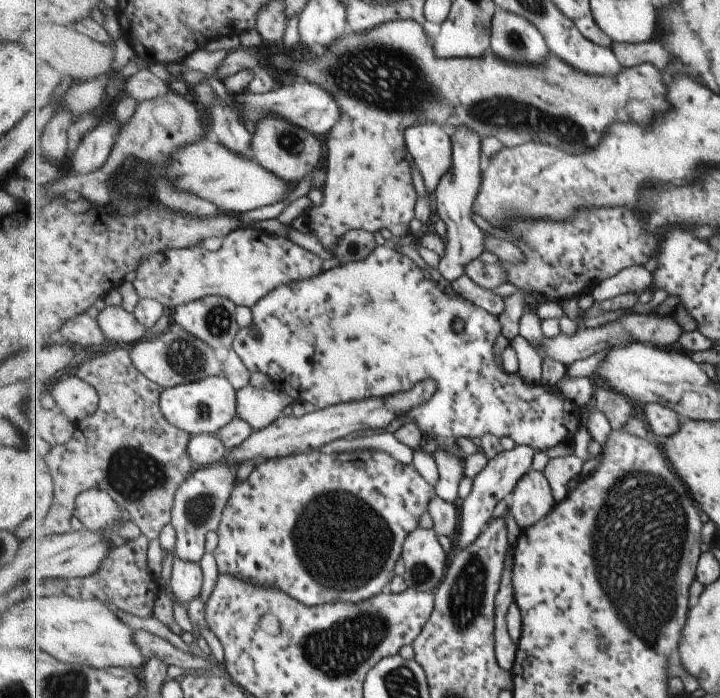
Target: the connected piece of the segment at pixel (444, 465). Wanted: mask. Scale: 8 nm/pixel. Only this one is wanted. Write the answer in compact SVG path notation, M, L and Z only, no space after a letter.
M437 450L433 456L440 471L440 478L434 490L444 502L453 504L453 502L457 502L459 482L464 477L466 456L461 458L461 456L455 456L453 452L445 452L445 450Z

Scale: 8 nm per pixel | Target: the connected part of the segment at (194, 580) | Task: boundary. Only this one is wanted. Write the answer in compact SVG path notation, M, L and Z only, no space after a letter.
M175 554L169 591L177 605L187 607L195 597L200 597L204 584L204 573L200 564L183 562Z

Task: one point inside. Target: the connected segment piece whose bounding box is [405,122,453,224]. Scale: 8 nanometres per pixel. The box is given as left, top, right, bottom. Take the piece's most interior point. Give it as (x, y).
(431, 149)

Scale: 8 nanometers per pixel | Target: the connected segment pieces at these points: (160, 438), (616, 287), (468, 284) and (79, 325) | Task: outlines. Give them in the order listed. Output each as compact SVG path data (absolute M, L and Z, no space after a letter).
M121 346L111 352L105 352L97 358L91 358L72 371L78 378L91 384L100 397L100 406L95 415L85 418L77 424L77 432L73 439L64 446L44 448L48 468L54 481L54 500L48 516L39 520L23 521L13 532L17 540L25 536L47 537L71 532L71 516L74 516L76 499L93 488L105 490L117 502L120 508L126 509L134 524L137 524L143 536L150 542L157 541L163 528L171 523L172 511L177 490L190 478L193 473L193 462L188 454L188 443L191 436L179 428L172 426L162 414L160 396L164 387L152 382L144 376L132 360L130 347Z
M641 265L630 267L599 283L593 289L592 296L595 301L607 300L627 293L639 296L653 286L653 276L655 276L654 272Z
M465 273L461 278L450 283L454 291L456 291L463 299L474 303L476 306L482 307L494 316L499 316L505 312L505 300L495 294L493 290L487 290L473 280Z
M84 313L65 324L58 339L67 340L73 345L79 344L79 346L88 347L103 344L106 335L98 324L98 320Z

